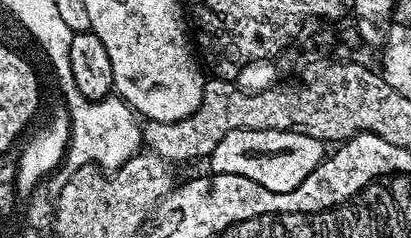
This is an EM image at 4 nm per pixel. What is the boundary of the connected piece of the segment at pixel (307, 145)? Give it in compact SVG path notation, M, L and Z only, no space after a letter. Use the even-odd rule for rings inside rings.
M232 131L215 145L207 160L208 170L215 175L238 175L247 177L262 192L287 193L293 191L299 185L303 185L306 177L316 169L321 160L326 158L327 147L324 142L315 137L307 137L303 133L291 133L290 131Z

